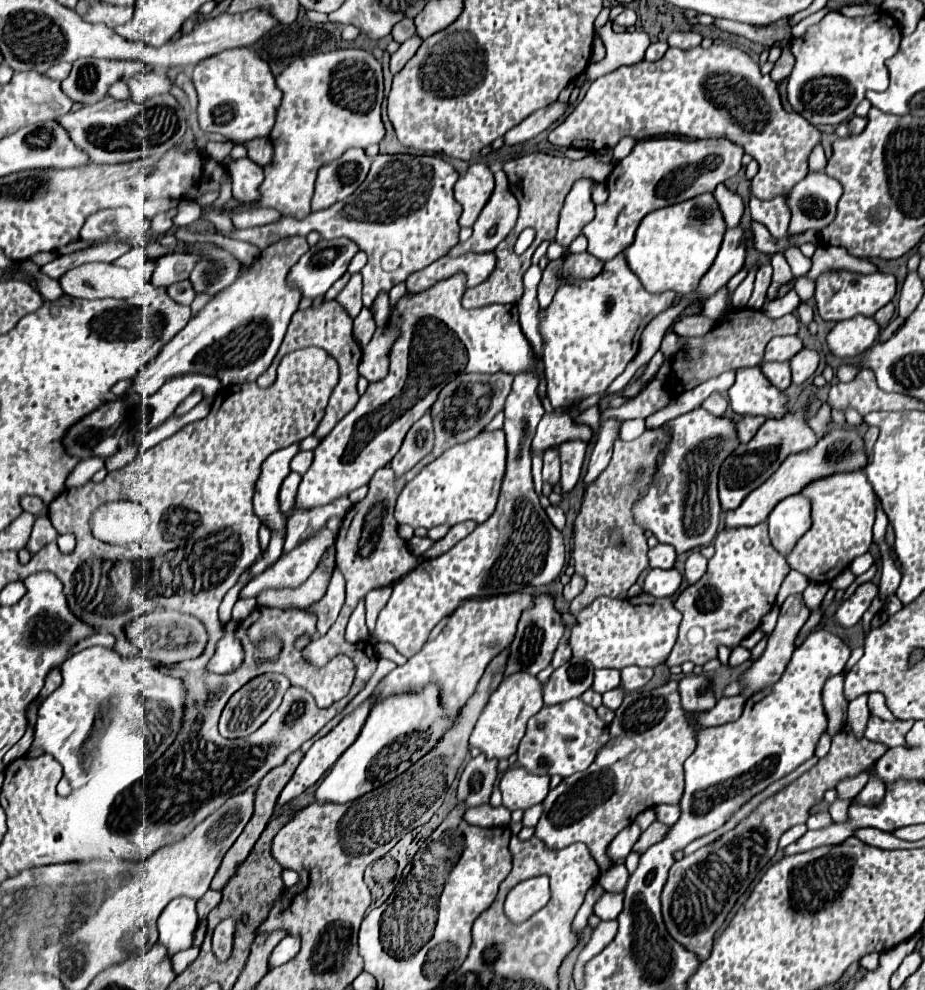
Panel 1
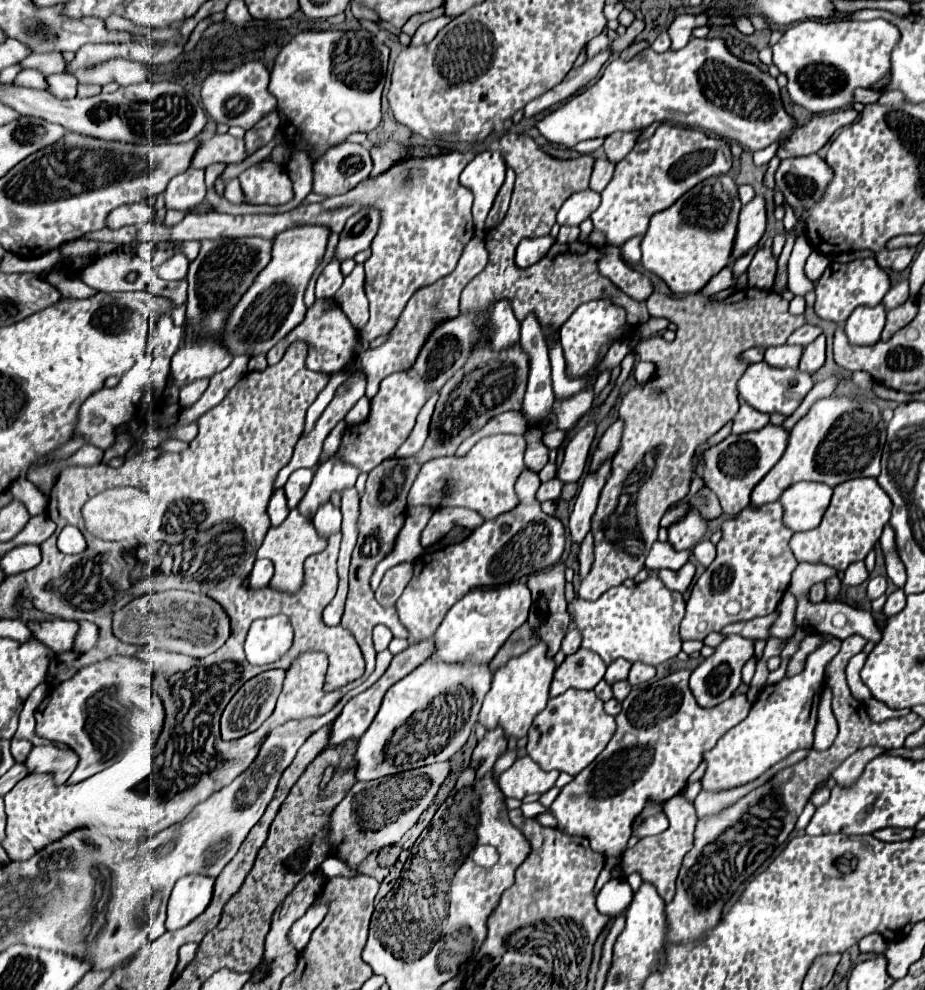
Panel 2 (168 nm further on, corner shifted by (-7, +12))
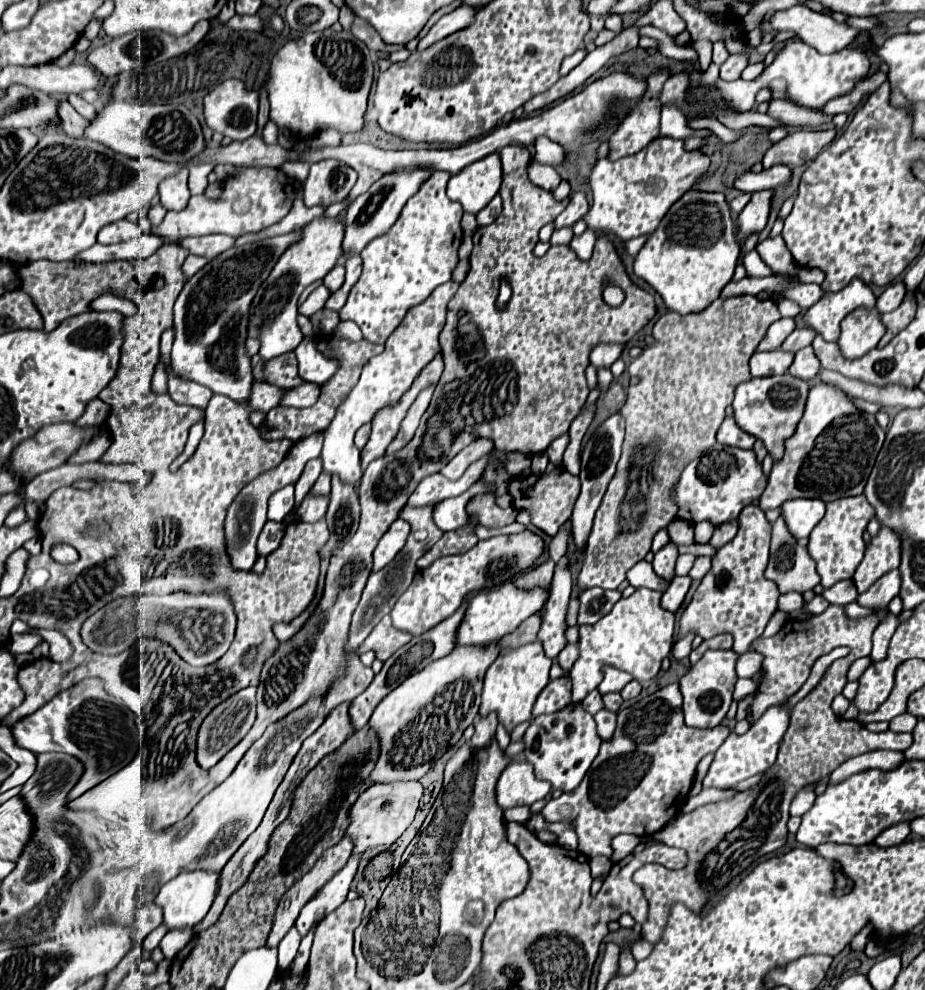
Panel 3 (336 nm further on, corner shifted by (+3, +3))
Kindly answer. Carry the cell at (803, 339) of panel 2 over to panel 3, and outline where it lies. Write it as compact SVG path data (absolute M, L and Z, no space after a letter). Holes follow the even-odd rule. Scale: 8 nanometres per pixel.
M812 327L794 329L794 331L786 337L786 341L782 343L782 349L784 349L784 351L790 351L790 353L796 353L796 351L812 345L814 337L816 337L816 331L814 331Z

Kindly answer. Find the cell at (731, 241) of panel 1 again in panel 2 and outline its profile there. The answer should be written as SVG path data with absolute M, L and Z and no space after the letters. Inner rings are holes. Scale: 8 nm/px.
M756 196L740 210L736 240L732 248L732 262L736 262L750 248L754 248L762 238L764 230L766 230L766 206L764 206L764 198Z

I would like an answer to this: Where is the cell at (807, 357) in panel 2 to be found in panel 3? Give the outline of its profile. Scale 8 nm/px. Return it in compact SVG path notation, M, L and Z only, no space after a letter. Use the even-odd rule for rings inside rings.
M806 347L806 349L798 351L796 357L794 357L794 363L792 363L790 369L788 369L790 375L800 377L800 379L804 379L804 381L814 379L814 377L818 375L818 371L820 371L820 361L816 359L812 347Z

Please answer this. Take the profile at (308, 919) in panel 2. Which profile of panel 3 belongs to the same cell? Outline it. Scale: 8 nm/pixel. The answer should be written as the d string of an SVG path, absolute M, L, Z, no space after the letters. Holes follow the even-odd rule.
M356 853L348 859L348 863L330 879L330 883L326 883L306 905L304 909L300 911L298 919L296 919L296 927L300 931L300 935L306 935L312 927L314 921L320 921L324 919L330 911L338 909L344 901L346 901L346 895L350 891L350 883L356 875L356 869L360 865L360 857L362 853Z

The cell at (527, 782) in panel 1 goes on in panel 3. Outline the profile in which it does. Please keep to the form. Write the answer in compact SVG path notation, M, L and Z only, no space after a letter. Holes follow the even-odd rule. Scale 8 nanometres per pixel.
M512 761L504 773L500 775L496 795L498 805L502 809L510 809L516 805L532 805L538 799L544 799L550 793L548 781L538 781L532 773L530 763Z

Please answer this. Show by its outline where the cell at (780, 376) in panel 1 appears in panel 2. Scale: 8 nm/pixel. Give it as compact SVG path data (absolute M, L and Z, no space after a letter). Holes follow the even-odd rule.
M772 346L766 350L764 354L764 362L768 362L774 368L798 368L802 356L802 348L800 346Z

